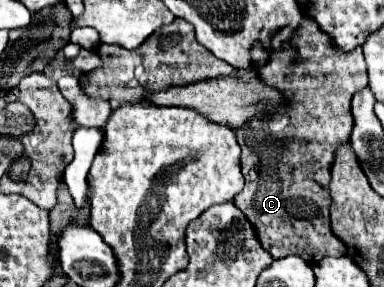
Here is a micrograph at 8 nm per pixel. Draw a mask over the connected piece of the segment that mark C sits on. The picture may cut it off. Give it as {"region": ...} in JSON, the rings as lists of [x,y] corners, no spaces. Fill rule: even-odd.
{"region":[[[304,18],[290,44],[286,44],[282,52],[274,52],[258,74],[262,82],[286,94],[284,98],[288,98],[292,106],[234,130],[244,154],[240,162],[244,168],[252,168],[242,170],[246,186],[236,194],[234,204],[248,222],[256,226],[256,236],[272,258],[296,254],[316,266],[326,256],[344,256],[344,242],[330,230],[328,182],[334,150],[346,144],[352,132],[350,100],[368,84],[362,48],[338,52],[328,34],[324,34],[312,18]],[[284,114],[290,118],[290,124],[284,136],[274,140],[264,124]]]}

